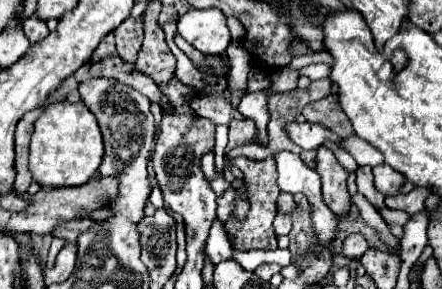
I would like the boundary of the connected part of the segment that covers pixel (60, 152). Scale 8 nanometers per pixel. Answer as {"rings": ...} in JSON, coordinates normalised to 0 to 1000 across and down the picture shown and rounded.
{"rings":[[[188,349],[111,356],[75,426],[66,488],[66,592],[93,647],[170,647],[219,606],[233,550],[233,481],[215,398]]]}

